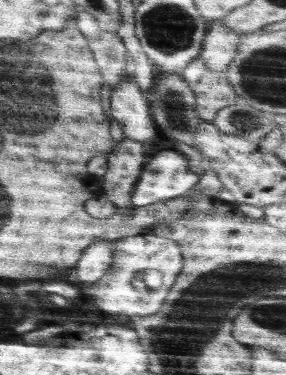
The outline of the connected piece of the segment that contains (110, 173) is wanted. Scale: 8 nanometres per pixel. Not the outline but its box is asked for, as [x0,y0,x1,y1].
[103,137,144,215]

